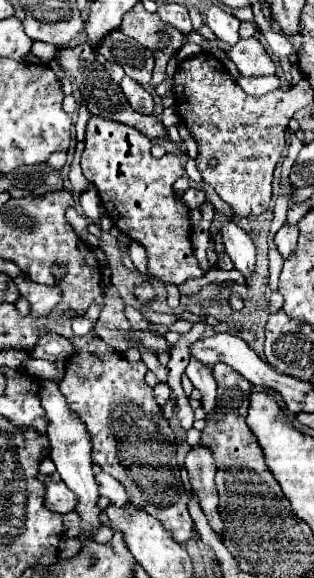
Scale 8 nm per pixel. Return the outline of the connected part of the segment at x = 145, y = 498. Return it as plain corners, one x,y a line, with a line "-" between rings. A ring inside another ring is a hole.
58,324
50,326
52,332
68,338
74,346
74,354
70,358
72,366
66,366
66,374
62,378
60,392
66,396
70,410
86,424
90,440
92,440
92,462
98,464
104,472
112,474
128,494
128,500
132,506
152,514
166,526
166,530
174,536
178,544
186,544
188,538
194,536
194,522
188,514
188,494
182,492
182,480
180,480
180,468
176,462
176,440
172,434
172,428
168,420
162,414
162,408
156,404
152,396
152,388
144,382
144,374
148,372
144,362
126,362
118,350
102,342
102,338
96,332
88,332
84,336
76,336
70,328
70,324

